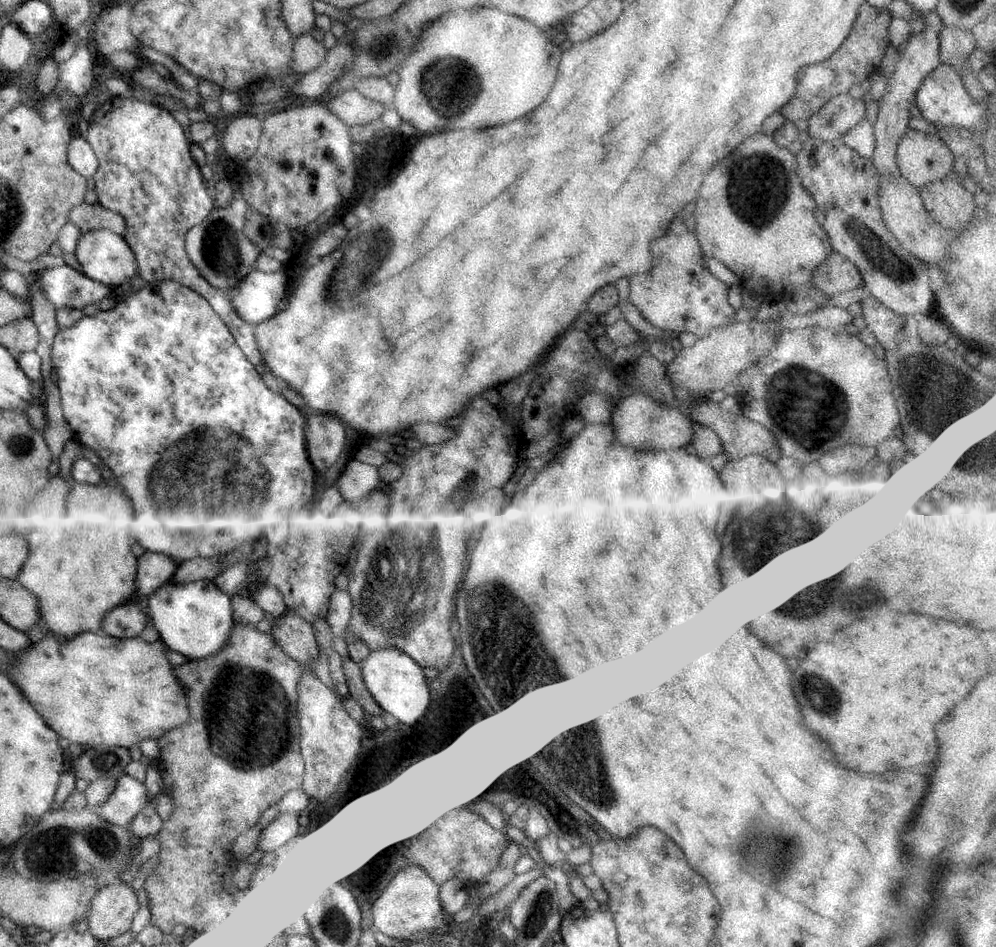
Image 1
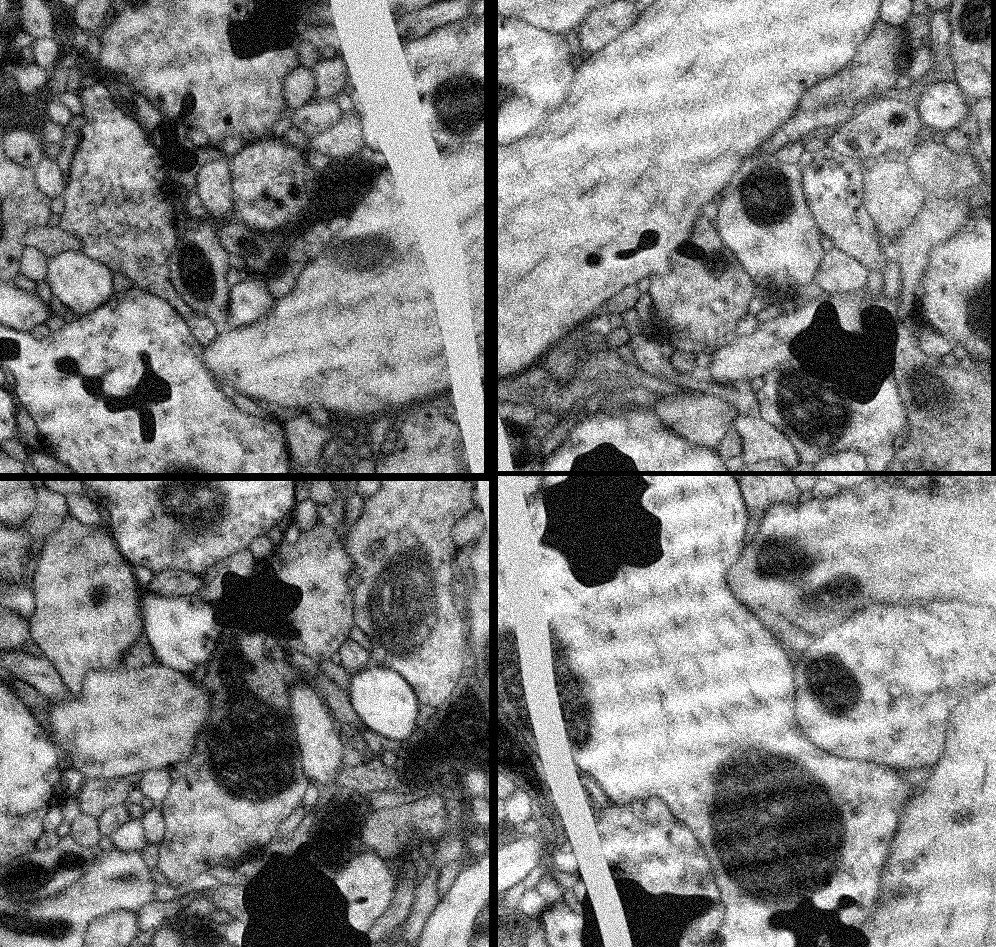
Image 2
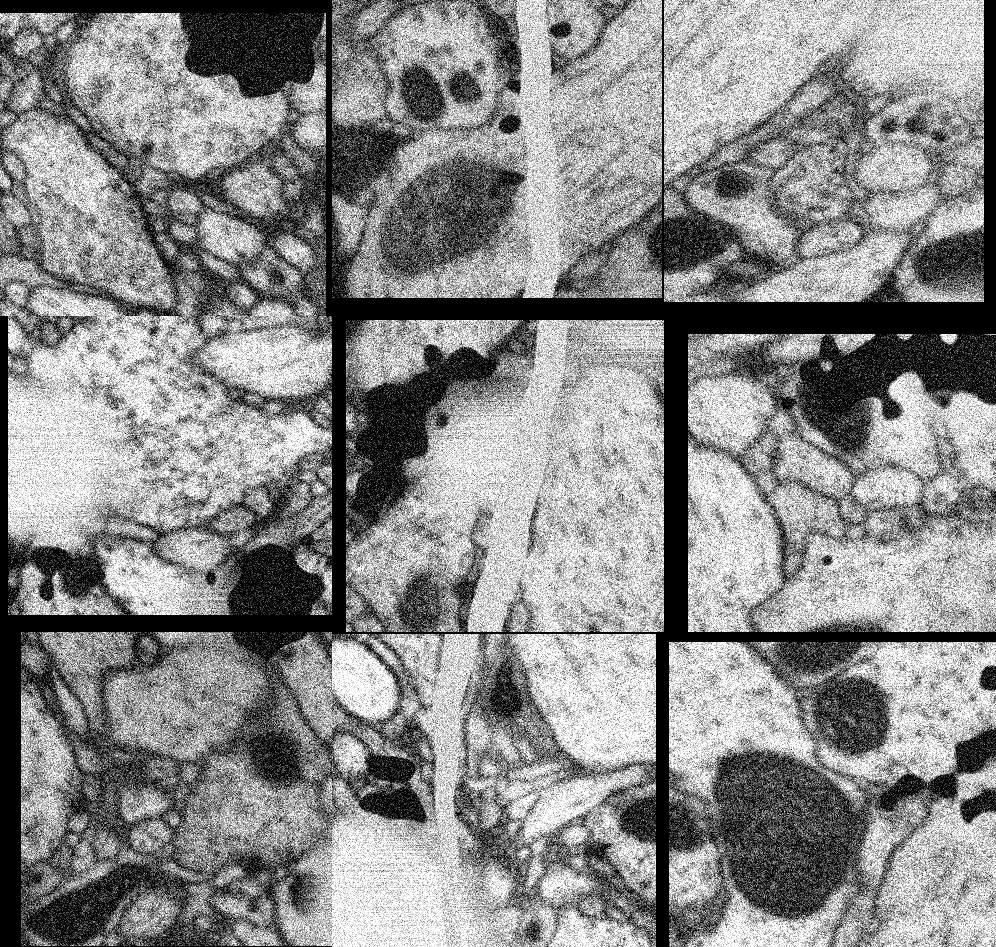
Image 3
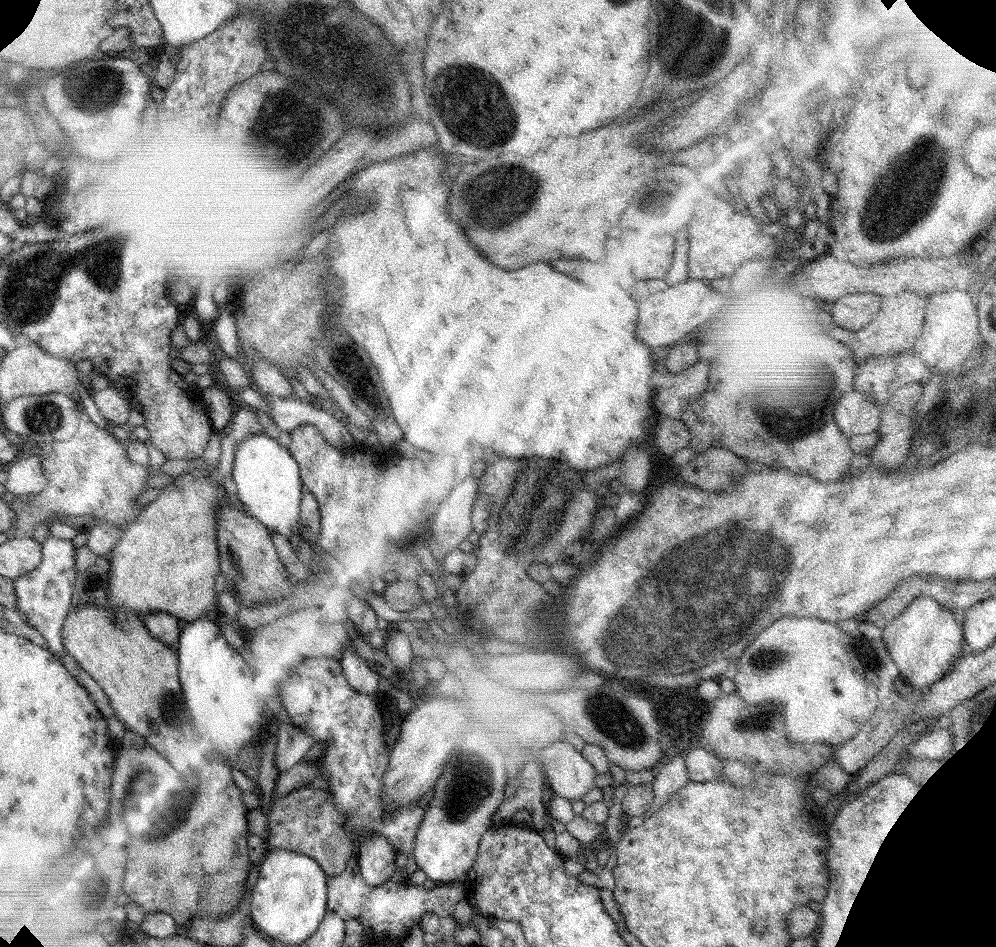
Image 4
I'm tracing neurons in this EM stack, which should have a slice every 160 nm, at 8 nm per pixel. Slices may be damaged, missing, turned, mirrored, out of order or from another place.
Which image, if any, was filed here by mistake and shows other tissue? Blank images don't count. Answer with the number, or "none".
none

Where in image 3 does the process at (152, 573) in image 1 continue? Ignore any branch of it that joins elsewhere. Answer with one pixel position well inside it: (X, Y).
(192, 546)

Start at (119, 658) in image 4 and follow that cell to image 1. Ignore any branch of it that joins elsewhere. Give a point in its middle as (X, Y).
(78, 562)

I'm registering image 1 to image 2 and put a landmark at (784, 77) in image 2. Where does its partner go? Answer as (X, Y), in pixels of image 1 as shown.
(768, 62)

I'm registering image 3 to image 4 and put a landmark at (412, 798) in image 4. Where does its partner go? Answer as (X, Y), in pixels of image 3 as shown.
(143, 353)

